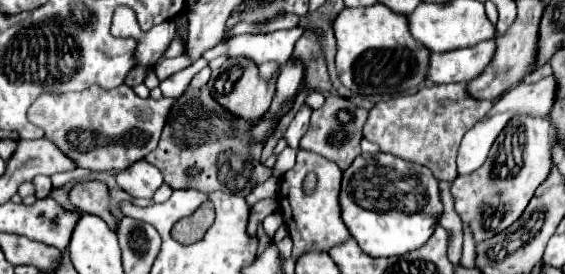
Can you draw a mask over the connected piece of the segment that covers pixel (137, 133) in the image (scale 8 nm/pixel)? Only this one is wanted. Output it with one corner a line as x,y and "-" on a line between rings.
93,85
81,93
41,95
29,107
29,121
43,127
45,139
53,141
77,167
91,171
127,169
149,155
161,137
169,109
175,99
163,97
159,101
141,99
129,85
117,89
101,89

